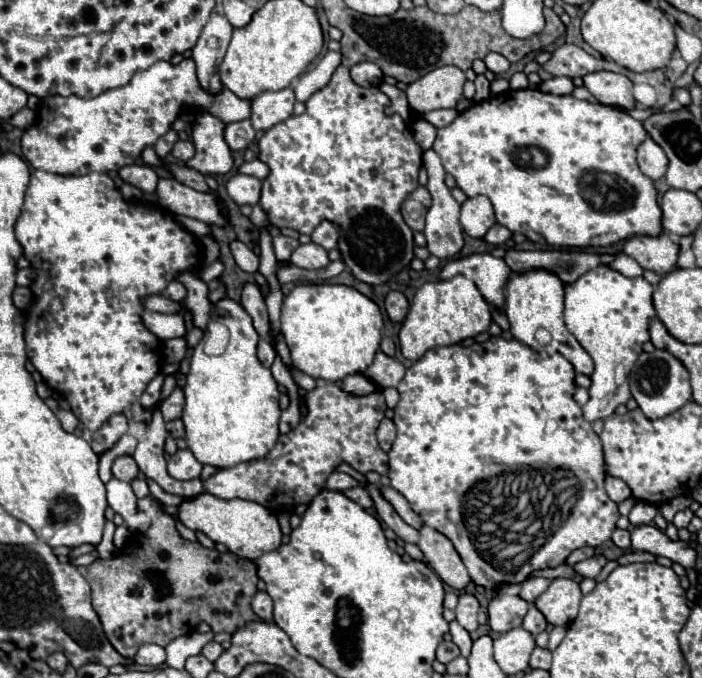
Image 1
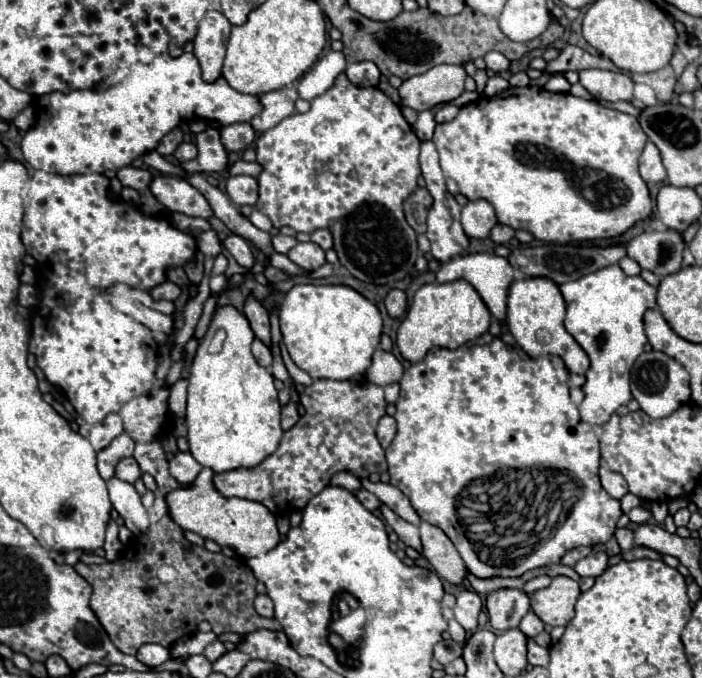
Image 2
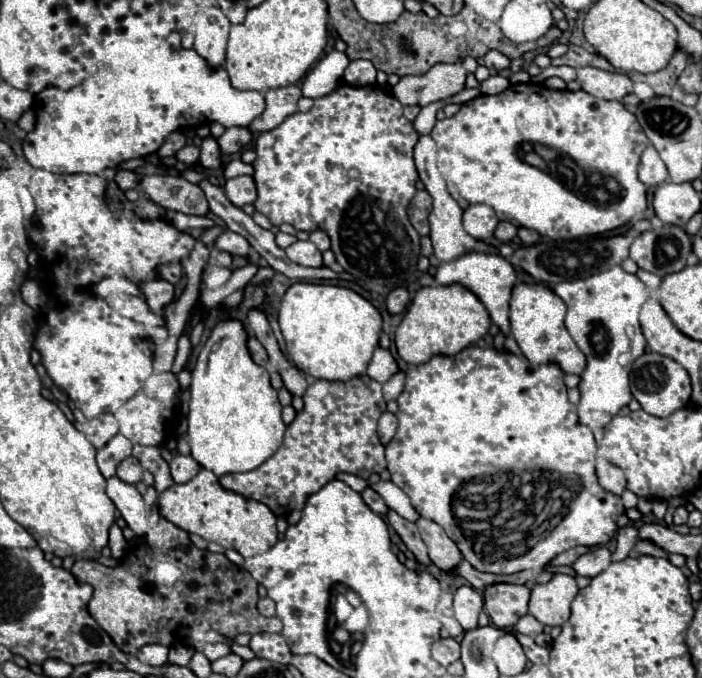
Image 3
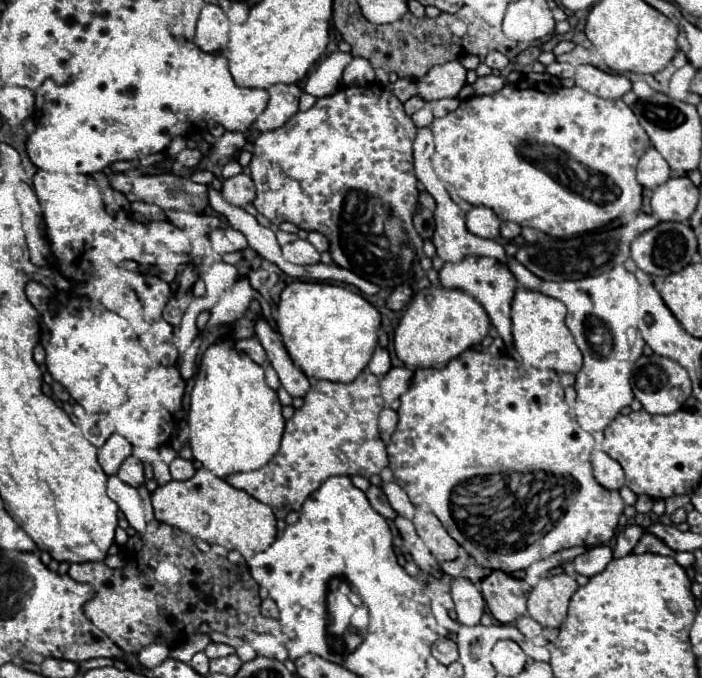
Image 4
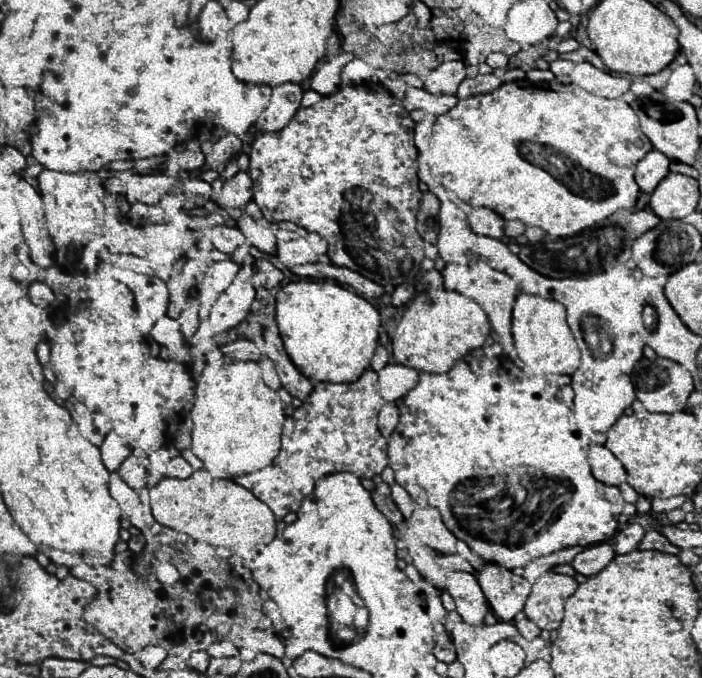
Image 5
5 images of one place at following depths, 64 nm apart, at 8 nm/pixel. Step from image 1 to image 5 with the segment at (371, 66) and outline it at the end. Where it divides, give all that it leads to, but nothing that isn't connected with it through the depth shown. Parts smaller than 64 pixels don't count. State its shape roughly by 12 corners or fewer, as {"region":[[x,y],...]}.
{"region":[[354,58],[344,66],[344,84],[372,80],[364,60]]}

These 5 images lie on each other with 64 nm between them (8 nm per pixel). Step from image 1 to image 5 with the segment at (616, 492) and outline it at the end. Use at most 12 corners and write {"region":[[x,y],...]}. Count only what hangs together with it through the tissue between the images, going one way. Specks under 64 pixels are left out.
{"region":[[592,446],[592,476],[606,486],[624,484],[620,460],[604,446]]}

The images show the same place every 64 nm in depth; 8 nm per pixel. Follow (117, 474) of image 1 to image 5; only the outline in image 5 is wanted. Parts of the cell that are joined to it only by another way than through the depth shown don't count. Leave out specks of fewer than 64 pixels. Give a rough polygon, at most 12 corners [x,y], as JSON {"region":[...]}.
{"region":[[128,456],[120,478],[140,490],[146,486],[146,468],[140,458]]}

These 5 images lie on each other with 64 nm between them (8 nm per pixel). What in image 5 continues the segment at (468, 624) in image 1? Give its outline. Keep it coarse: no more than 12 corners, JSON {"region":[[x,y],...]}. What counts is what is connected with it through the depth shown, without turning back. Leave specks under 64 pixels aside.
{"region":[[448,574],[446,588],[466,624],[482,624],[488,604],[476,576]]}

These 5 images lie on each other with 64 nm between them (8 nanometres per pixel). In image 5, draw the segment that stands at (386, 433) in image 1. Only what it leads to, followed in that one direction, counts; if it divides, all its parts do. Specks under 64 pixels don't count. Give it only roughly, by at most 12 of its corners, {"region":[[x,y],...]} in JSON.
{"region":[[384,404],[378,414],[380,434],[390,438],[400,420],[396,406]]}

